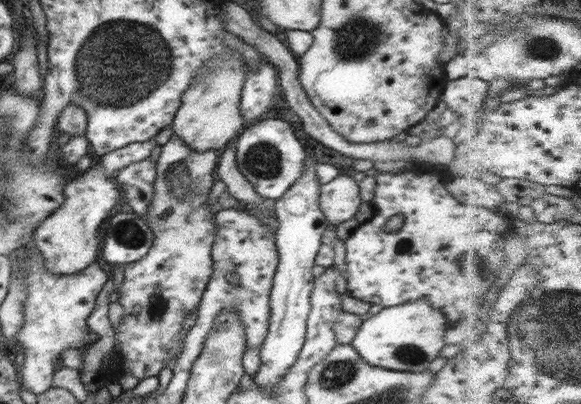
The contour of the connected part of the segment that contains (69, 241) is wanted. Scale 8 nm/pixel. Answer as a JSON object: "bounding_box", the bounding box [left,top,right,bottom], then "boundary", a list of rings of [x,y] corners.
{"bounding_box":[34,139,157,275],"boundary":[[[155,139],[149,142],[131,143],[115,151],[99,156],[97,165],[85,173],[77,173],[65,186],[63,204],[55,213],[45,218],[34,231],[36,249],[45,259],[45,269],[53,275],[79,273],[95,262],[100,253],[98,229],[104,219],[109,218],[113,207],[119,201],[119,185],[115,181],[117,170],[149,158],[157,145]]]}

